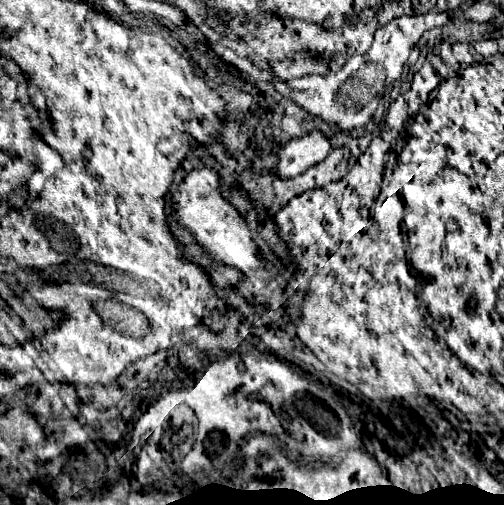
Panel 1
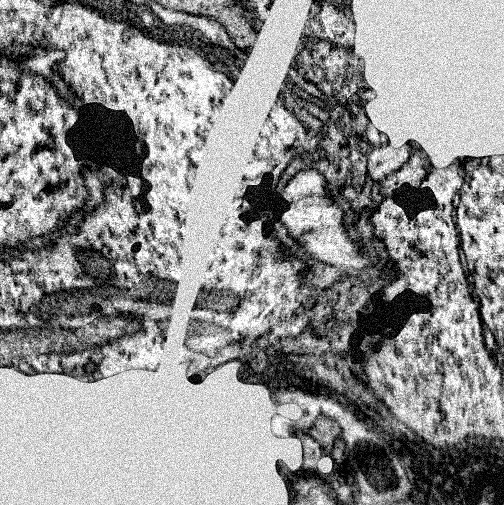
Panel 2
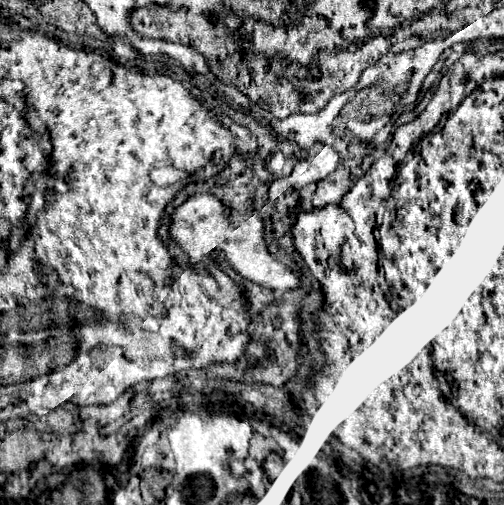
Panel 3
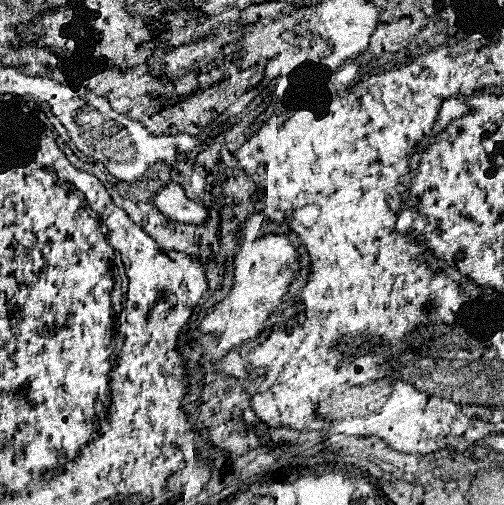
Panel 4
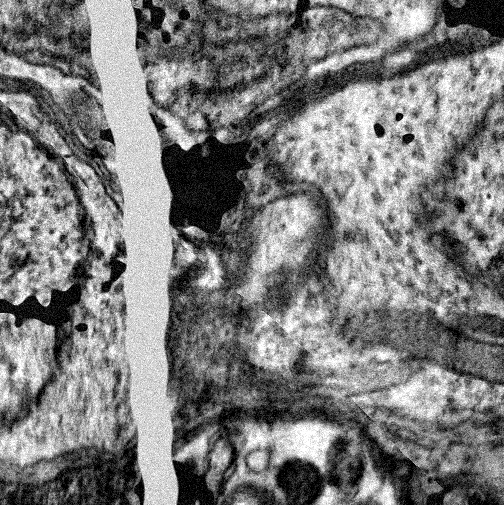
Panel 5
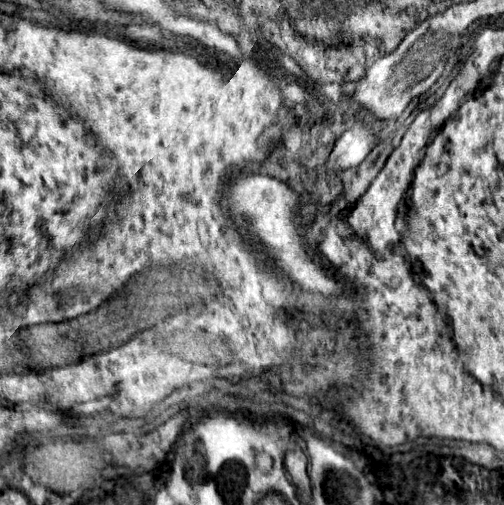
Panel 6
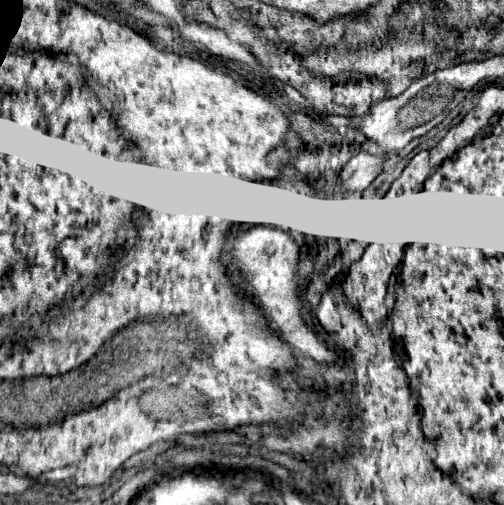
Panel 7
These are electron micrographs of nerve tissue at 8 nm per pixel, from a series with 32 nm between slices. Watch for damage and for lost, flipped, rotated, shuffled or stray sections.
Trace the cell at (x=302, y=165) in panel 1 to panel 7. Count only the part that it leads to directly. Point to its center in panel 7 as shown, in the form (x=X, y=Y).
(x=362, y=169)

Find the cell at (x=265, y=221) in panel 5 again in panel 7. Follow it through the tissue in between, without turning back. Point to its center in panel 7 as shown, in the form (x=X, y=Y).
(x=274, y=264)

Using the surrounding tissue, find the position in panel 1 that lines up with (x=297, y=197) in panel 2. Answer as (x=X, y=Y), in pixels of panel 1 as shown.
(x=199, y=196)

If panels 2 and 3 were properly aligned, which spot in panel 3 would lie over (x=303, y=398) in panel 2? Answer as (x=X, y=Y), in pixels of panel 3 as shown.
(x=240, y=421)

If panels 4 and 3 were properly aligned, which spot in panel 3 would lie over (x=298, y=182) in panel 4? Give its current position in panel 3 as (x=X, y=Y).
(x=178, y=148)

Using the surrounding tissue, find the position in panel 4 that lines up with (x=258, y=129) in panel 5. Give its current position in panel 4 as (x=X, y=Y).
(x=222, y=136)

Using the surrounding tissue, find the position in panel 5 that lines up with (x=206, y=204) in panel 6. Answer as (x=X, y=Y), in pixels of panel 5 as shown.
(x=338, y=235)

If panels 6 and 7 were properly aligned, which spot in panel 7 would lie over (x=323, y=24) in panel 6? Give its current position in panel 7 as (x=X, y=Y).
(x=332, y=63)

